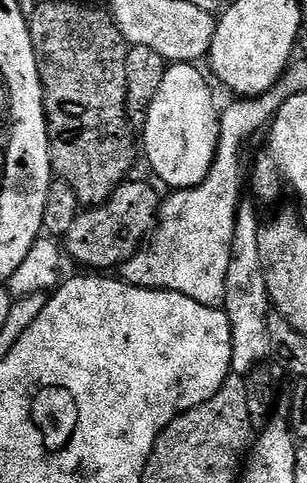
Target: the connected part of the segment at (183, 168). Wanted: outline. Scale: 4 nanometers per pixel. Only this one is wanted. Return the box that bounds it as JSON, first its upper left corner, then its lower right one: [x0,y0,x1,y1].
[142,64,220,190]

